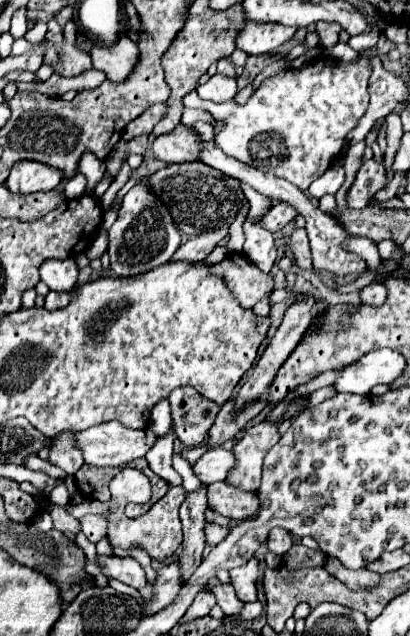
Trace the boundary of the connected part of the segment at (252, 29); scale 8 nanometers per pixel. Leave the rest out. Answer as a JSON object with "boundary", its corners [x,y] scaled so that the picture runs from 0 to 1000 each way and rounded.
{"boundary":[[[602,38],[578,57],[578,75],[602,85],[646,85],[715,60],[724,44],[690,38]]]}

